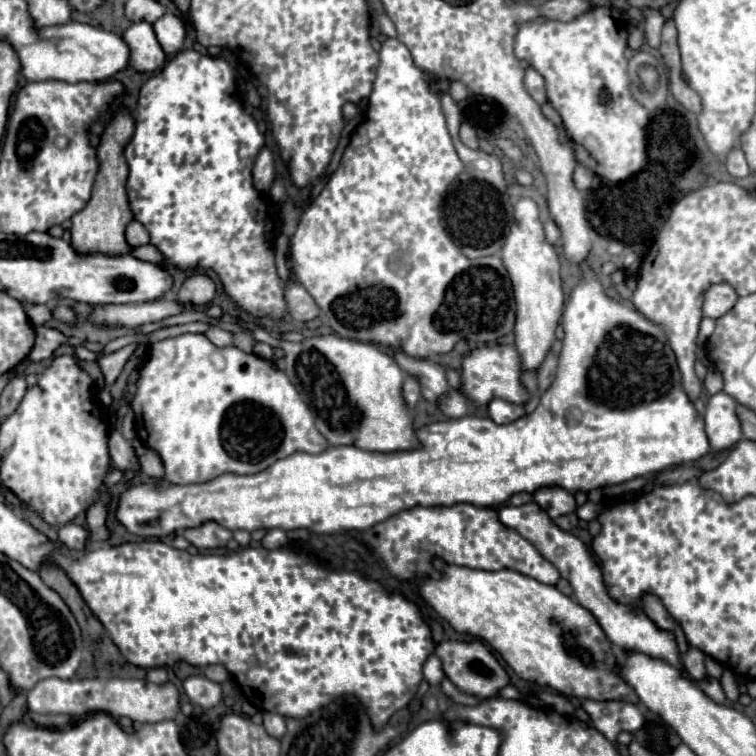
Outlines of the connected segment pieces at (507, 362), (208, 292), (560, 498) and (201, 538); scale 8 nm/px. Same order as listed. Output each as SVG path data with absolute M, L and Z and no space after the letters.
M493 345L493 347L475 347L461 359L461 391L475 405L485 407L493 397L509 403L527 403L529 393L519 383L521 363L513 345Z
M195 273L185 279L179 291L179 299L183 303L191 303L195 307L205 307L215 299L215 281L209 275Z
M543 487L539 491L535 491L533 499L539 503L541 509L547 511L547 515L551 519L557 519L561 515L567 515L567 513L573 513L577 509L577 501L575 501L575 495L567 493L565 489L561 487Z
M207 521L207 525L199 525L199 529L185 529L181 535L197 549L217 549L227 545L233 531L223 529L223 525L215 525L215 521Z

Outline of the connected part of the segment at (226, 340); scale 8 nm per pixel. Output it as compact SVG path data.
M211 325L207 331L205 331L205 337L211 341L211 343L215 343L217 347L227 347L227 345L231 345L233 343L233 333L231 331L225 331L225 329L221 329L221 327L217 327L217 325Z

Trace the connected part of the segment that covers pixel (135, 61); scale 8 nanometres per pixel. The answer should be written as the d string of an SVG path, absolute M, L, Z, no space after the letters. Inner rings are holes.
M133 23L125 35L123 35L127 47L129 47L129 57L131 65L141 71L141 73L151 73L157 71L165 65L167 55L163 53L151 23Z

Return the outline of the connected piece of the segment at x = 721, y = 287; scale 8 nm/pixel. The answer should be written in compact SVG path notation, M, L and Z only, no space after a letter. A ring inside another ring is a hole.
M719 283L719 285L711 285L705 293L705 299L703 299L703 315L707 317L721 317L723 313L731 311L731 307L735 305L737 301L737 293L731 285L727 283Z

